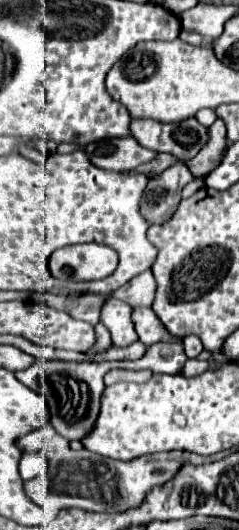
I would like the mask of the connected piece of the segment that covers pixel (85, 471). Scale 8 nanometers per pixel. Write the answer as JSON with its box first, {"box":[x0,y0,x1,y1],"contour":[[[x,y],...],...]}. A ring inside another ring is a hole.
{"box":[16,423,212,513],"contour":[[[46,423],[42,429],[36,429],[16,441],[22,453],[42,453],[48,455],[48,473],[28,481],[24,487],[28,495],[38,505],[50,511],[62,509],[84,509],[84,511],[108,511],[108,513],[124,513],[128,509],[136,509],[144,503],[146,495],[168,481],[172,481],[184,465],[202,465],[212,463],[202,455],[186,453],[186,451],[168,451],[168,453],[152,453],[142,455],[132,461],[116,461],[102,455],[84,455],[86,449],[74,451],[68,441],[54,433],[52,425]]]}

